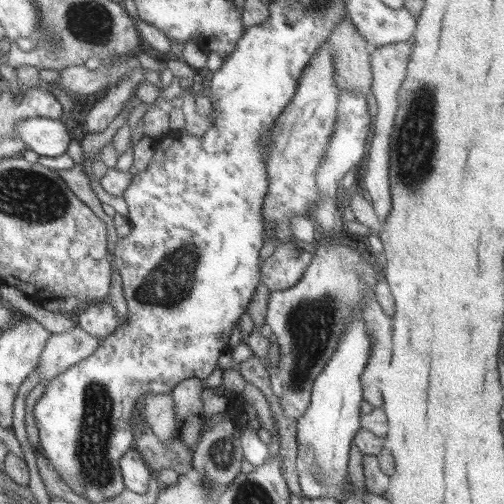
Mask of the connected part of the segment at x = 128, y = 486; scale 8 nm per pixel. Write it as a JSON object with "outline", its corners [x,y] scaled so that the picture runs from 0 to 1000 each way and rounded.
{"outline":[[[264,889],[252,893],[236,909],[236,940],[240,940],[248,972],[268,976],[268,980],[288,980],[292,960],[300,956],[300,948],[308,948],[300,929],[284,917],[280,901],[272,893],[264,893]]]}

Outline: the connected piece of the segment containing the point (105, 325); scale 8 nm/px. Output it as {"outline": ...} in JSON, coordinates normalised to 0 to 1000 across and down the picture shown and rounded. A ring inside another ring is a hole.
{"outline":[[[216,591],[173,603],[173,611],[153,623],[153,647],[192,675],[220,667],[236,643],[232,643],[232,623],[216,603]]]}

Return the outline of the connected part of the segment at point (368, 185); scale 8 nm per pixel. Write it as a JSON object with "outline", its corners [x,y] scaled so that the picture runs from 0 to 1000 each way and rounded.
{"outline":[[[808,83],[796,87],[772,87],[772,91],[756,91],[756,95],[740,95],[736,99],[736,143],[740,143],[740,167],[736,167],[736,183],[740,194],[748,202],[748,226],[740,234],[740,270],[736,270],[736,290],[728,302],[728,325],[724,325],[724,349],[720,349],[720,373],[732,385],[736,409],[744,417],[744,425],[752,429],[752,440],[760,440],[776,417],[776,373],[772,373],[772,302],[768,302],[768,286],[780,262],[780,230],[784,218],[792,214],[788,206],[788,190],[792,190],[792,175],[800,155],[808,151],[808,127],[815,115],[819,91],[812,91]]]}

